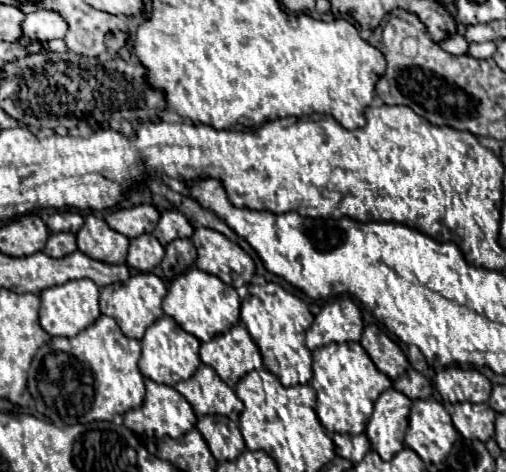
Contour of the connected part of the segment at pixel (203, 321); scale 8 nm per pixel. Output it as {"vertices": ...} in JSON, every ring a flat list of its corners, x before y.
{"vertices":[[191,268,177,276,169,286,167,296,163,298,163,312,171,316,185,332,193,334,201,342,207,342,211,336,227,332,227,328,239,322,239,294,231,284,225,284,215,274]]}

